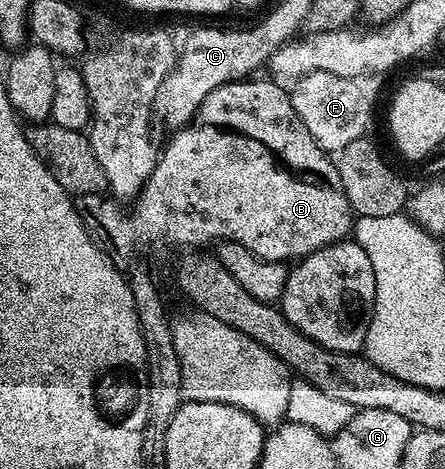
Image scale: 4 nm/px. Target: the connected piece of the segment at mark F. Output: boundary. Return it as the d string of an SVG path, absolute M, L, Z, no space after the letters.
M308 72L293 83L290 90L292 108L296 108L296 116L300 116L304 128L312 132L312 140L316 140L320 149L327 152L343 150L352 144L352 140L367 133L370 102L358 86L361 85L355 79L332 76L332 72Z

